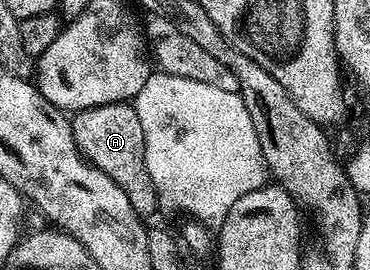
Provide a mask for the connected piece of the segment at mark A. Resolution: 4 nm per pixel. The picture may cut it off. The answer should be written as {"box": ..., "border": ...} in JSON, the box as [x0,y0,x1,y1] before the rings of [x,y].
{"box":[71,102,159,216],"border":[[[112,102],[106,106],[92,106],[76,111],[72,115],[71,125],[73,139],[81,157],[89,165],[99,168],[111,180],[115,180],[115,184],[119,184],[123,192],[127,192],[127,200],[131,200],[135,212],[142,216],[155,213],[157,206],[159,207],[159,199],[151,180],[151,172],[147,172],[143,124],[139,124],[136,105]]]}

